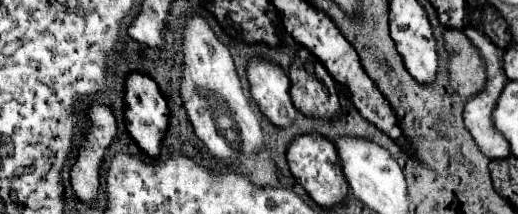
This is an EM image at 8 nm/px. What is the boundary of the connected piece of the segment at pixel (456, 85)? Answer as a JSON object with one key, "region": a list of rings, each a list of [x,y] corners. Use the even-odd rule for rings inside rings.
{"region":[[[446,28],[444,48],[448,52],[450,86],[462,98],[470,98],[480,92],[486,84],[486,70],[478,50],[470,44],[466,34],[458,28]]]}

